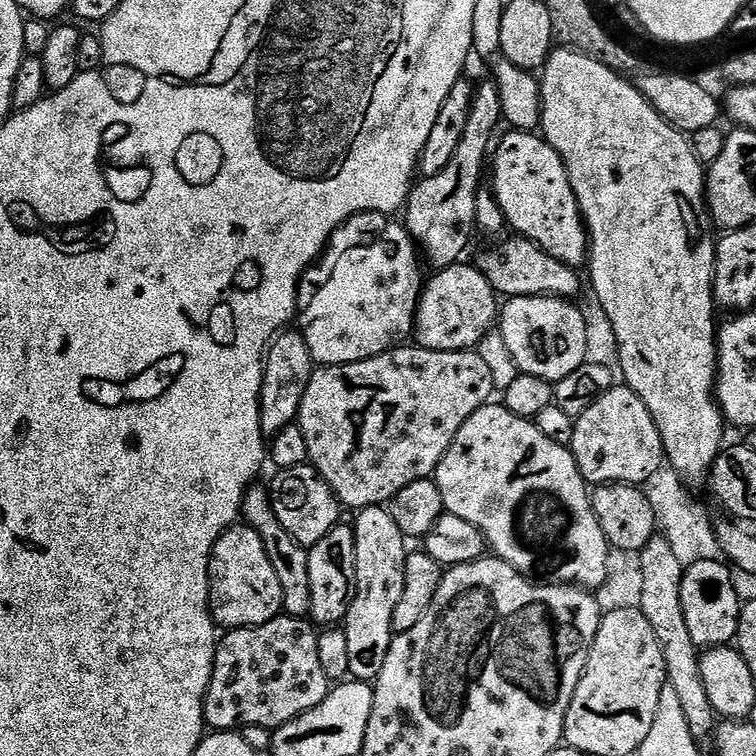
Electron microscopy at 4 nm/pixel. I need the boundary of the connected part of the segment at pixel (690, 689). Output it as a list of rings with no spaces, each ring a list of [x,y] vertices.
[[[663,535],[653,536],[643,552],[639,553],[643,573],[642,602],[639,610],[646,614],[646,622],[654,626],[662,646],[664,661],[668,670],[667,687],[676,695],[679,715],[692,743],[699,746],[701,753],[713,751],[718,717],[710,698],[706,694],[706,682],[702,682],[700,669],[701,649],[697,648],[690,629],[686,626],[686,614],[682,610],[682,578],[685,564],[678,560],[668,539]]]

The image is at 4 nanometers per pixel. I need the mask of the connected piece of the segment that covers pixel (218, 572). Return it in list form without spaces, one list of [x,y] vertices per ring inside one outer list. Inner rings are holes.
[[[233,526],[223,532],[212,551],[212,581],[208,602],[212,606],[212,619],[221,629],[257,628],[281,615],[284,606],[282,582],[278,582],[278,574],[270,562],[270,554],[262,542],[262,538],[251,526]]]

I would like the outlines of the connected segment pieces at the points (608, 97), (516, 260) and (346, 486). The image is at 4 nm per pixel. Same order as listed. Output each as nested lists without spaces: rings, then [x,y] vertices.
[[[567,46],[561,47],[560,49],[553,51],[552,57],[549,58],[547,64],[544,65],[542,69],[542,83],[540,85],[540,95],[544,99],[544,110],[540,115],[540,128],[542,129],[542,135],[545,140],[547,140],[548,145],[552,147],[556,153],[561,156],[564,160],[564,165],[568,171],[568,177],[572,183],[572,189],[576,195],[576,201],[580,206],[580,215],[588,229],[588,239],[590,241],[590,247],[588,249],[588,255],[586,257],[586,268],[592,271],[592,288],[596,291],[596,296],[600,299],[600,304],[604,307],[604,312],[608,315],[608,320],[612,323],[612,332],[616,335],[616,340],[620,343],[620,368],[619,371],[622,373],[622,380],[627,387],[633,388],[638,396],[646,402],[646,406],[650,410],[652,417],[654,418],[658,430],[660,431],[660,437],[664,443],[664,454],[667,463],[671,465],[672,468],[676,469],[677,472],[689,481],[700,480],[704,475],[706,477],[713,471],[713,465],[716,463],[717,458],[720,456],[722,449],[725,447],[726,441],[724,441],[724,428],[726,429],[726,421],[724,419],[724,414],[720,410],[720,406],[717,397],[714,393],[717,391],[717,381],[718,381],[718,319],[716,320],[716,312],[718,313],[718,305],[716,303],[716,291],[714,290],[714,281],[716,280],[716,245],[718,243],[717,237],[714,235],[712,237],[712,232],[714,233],[714,221],[712,219],[712,213],[708,210],[708,198],[706,195],[706,168],[705,165],[701,164],[699,158],[694,154],[692,149],[691,139],[685,133],[678,131],[676,128],[672,127],[671,124],[667,124],[660,115],[654,110],[654,106],[651,104],[645,96],[640,93],[639,87],[635,83],[632,84],[631,79],[625,78],[621,73],[615,72],[613,68],[607,68],[602,62],[598,62],[594,58],[585,56],[583,52],[577,52]]]
[[[511,238],[501,248],[488,252],[478,261],[478,267],[490,286],[501,297],[514,296],[558,296],[576,298],[580,292],[580,272],[563,264],[558,258],[546,254],[534,242],[523,238]]]
[[[419,346],[408,347],[392,348],[389,352],[383,352],[374,358],[366,358],[362,362],[354,362],[353,364],[317,367],[313,373],[310,386],[304,395],[304,402],[300,407],[298,417],[298,427],[304,431],[304,437],[308,442],[310,463],[312,467],[317,468],[322,479],[331,486],[332,493],[335,494],[336,499],[340,501],[345,509],[359,510],[387,505],[402,490],[406,490],[406,486],[410,486],[412,482],[435,477],[436,468],[448,455],[448,451],[452,449],[461,432],[464,431],[468,419],[493,399],[492,391],[497,391],[498,385],[492,376],[490,366],[486,366],[486,362],[480,357],[479,351],[435,352]]]

